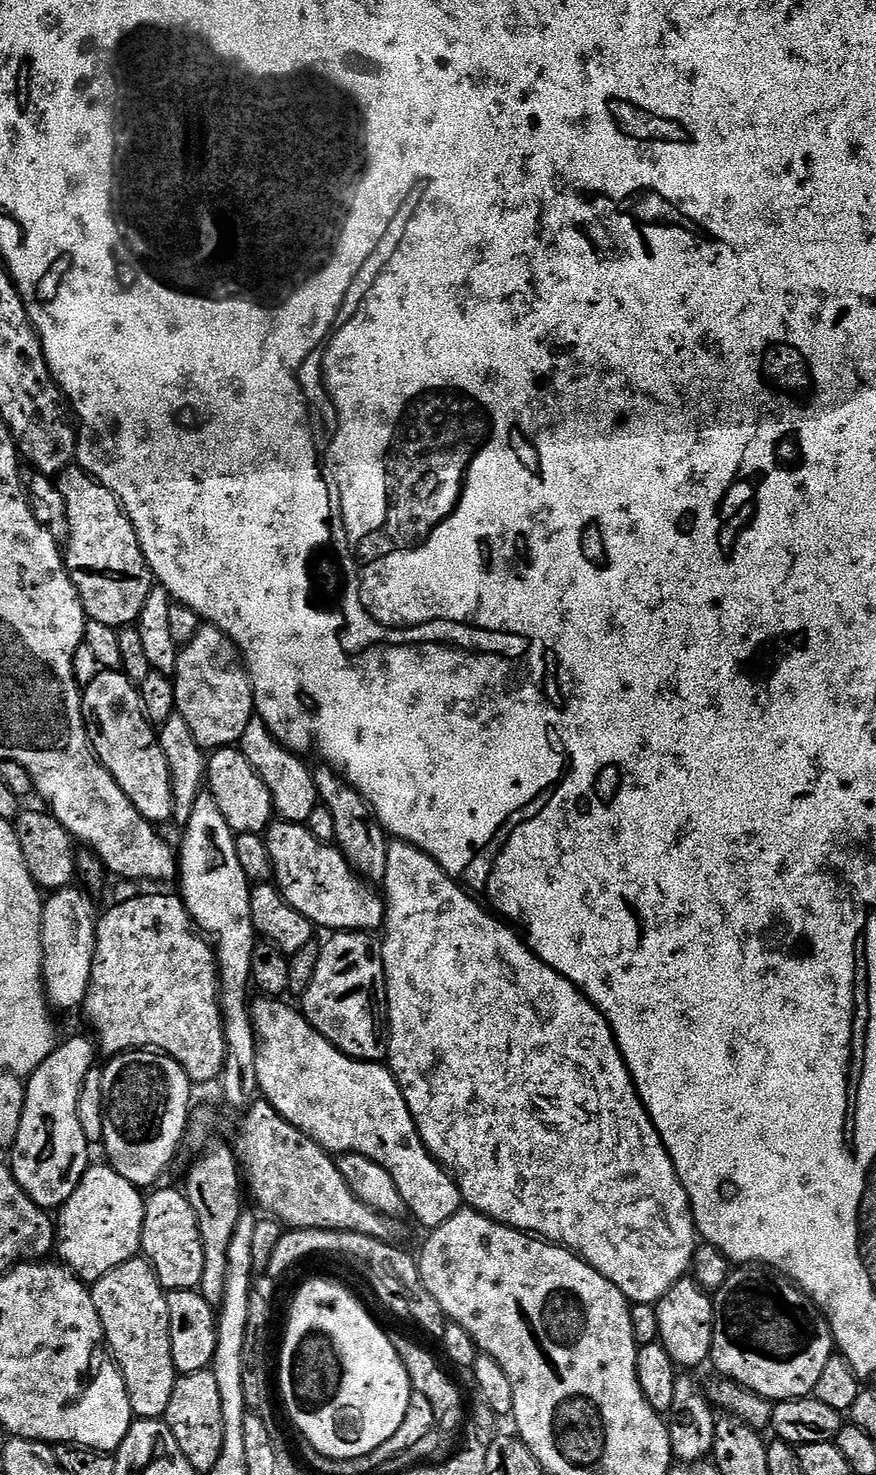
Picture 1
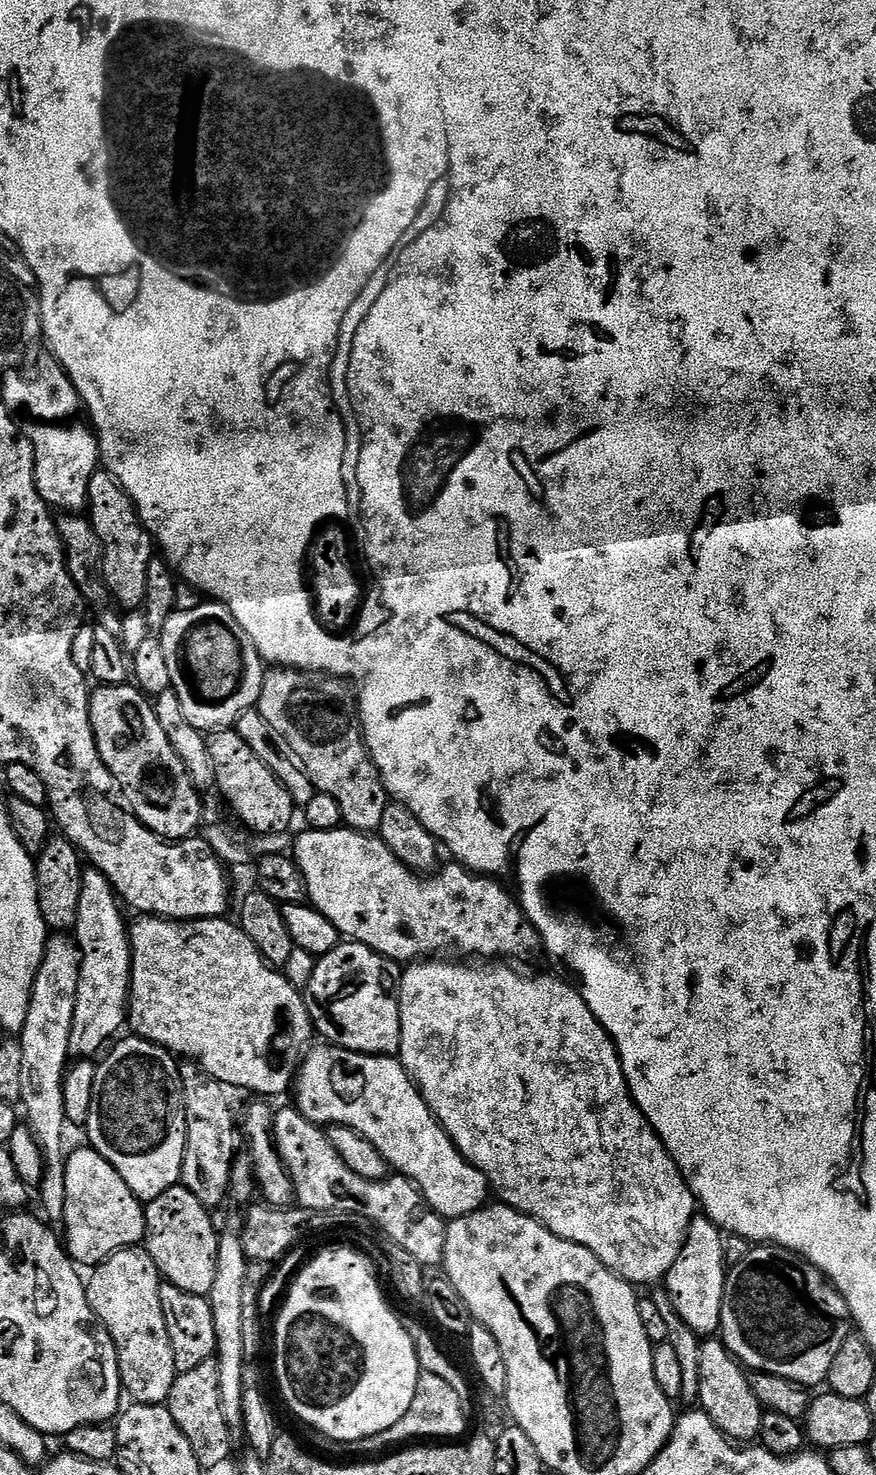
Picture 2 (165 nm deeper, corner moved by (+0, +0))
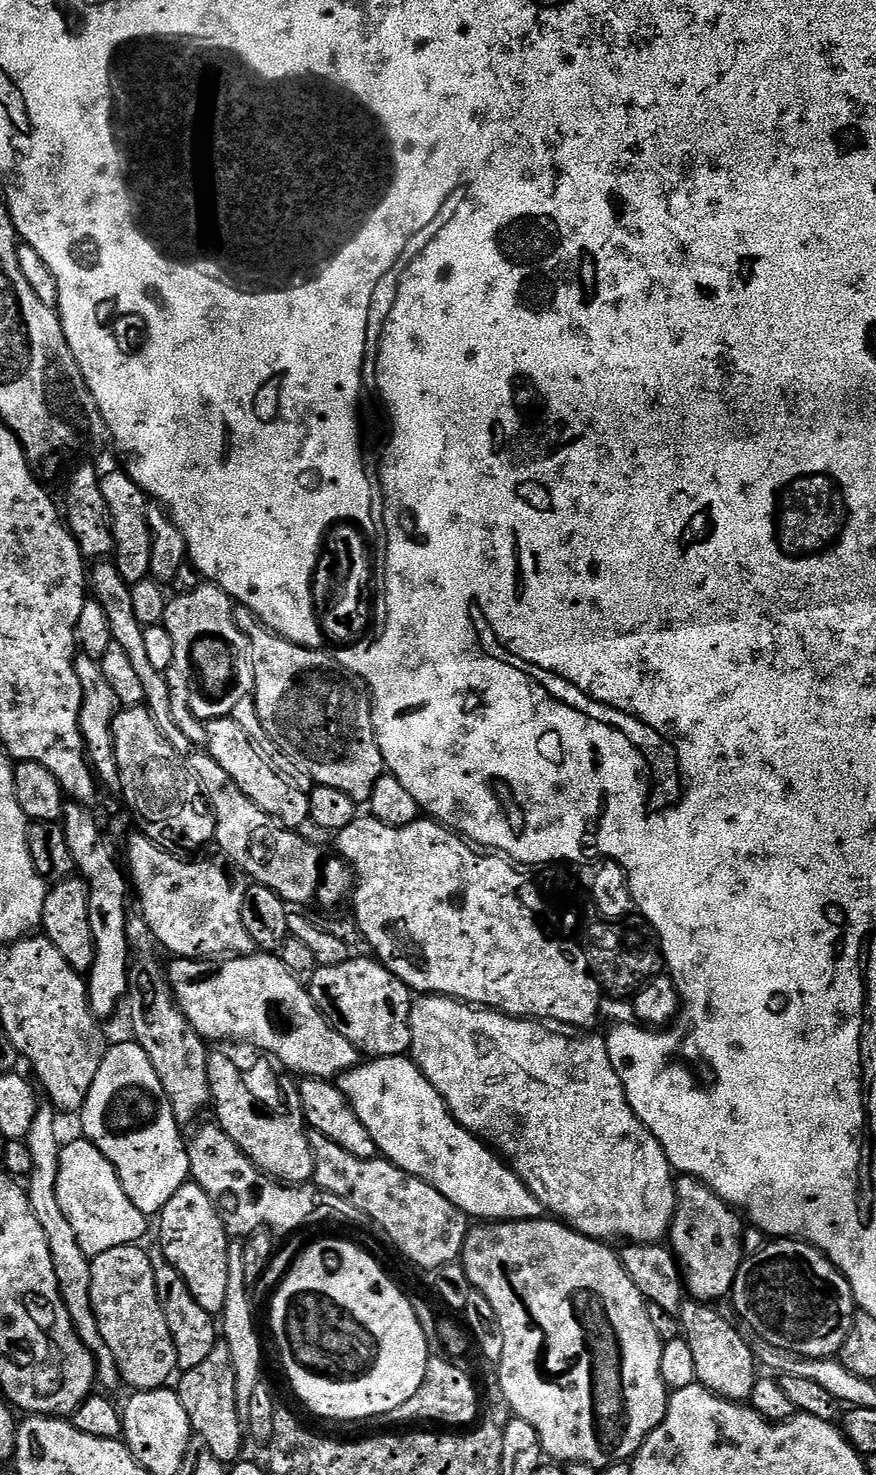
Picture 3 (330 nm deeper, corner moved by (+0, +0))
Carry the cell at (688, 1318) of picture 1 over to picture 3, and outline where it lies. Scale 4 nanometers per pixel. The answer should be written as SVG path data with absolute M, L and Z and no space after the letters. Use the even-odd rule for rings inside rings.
M681 1175L675 1185L676 1216L670 1229L670 1248L678 1257L687 1295L701 1302L716 1302L712 1300L720 1300L723 1296L725 1299L732 1291L740 1262L746 1256L741 1217L737 1209L691 1176Z

